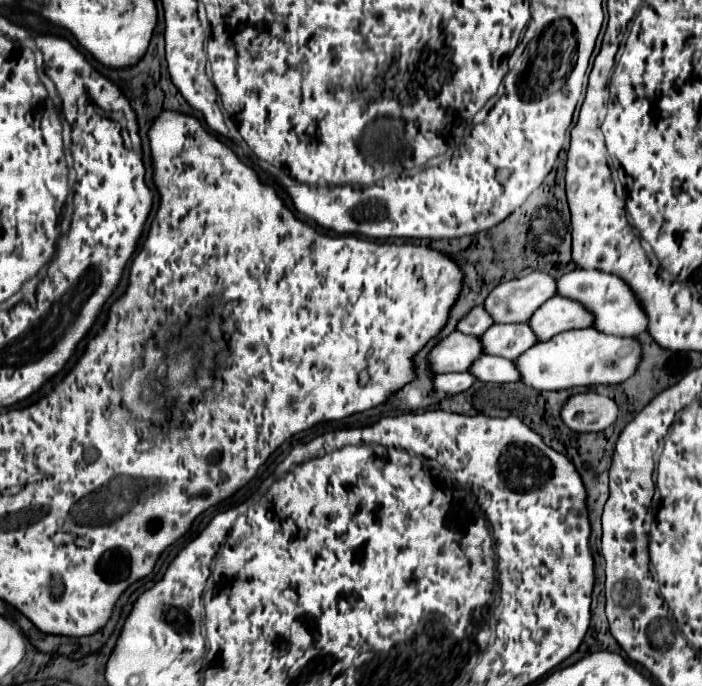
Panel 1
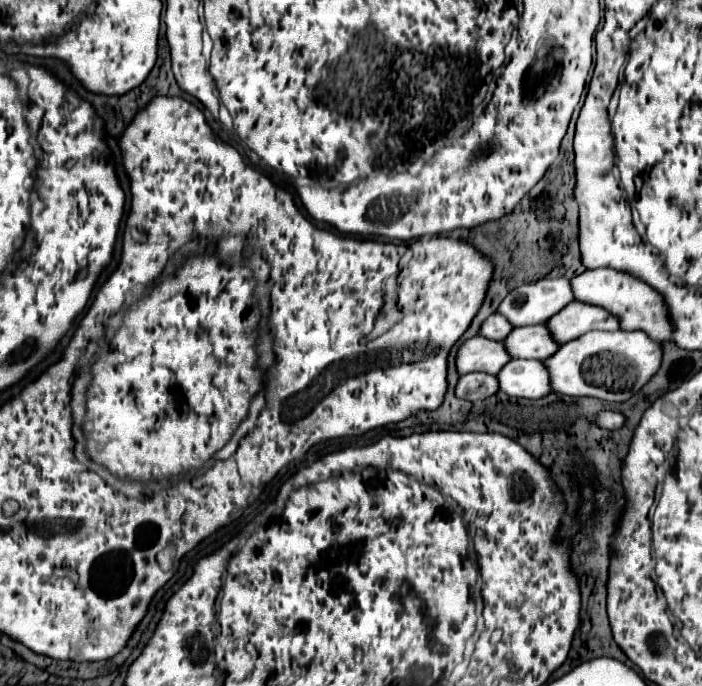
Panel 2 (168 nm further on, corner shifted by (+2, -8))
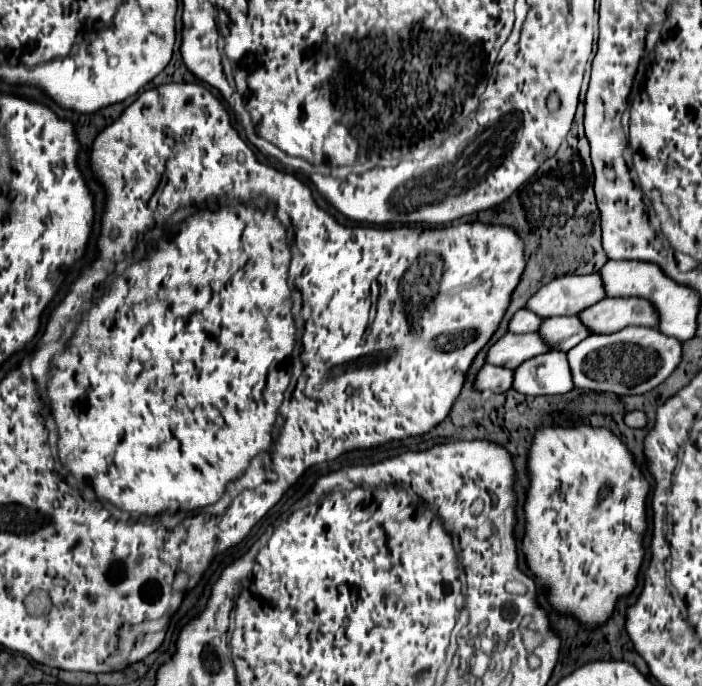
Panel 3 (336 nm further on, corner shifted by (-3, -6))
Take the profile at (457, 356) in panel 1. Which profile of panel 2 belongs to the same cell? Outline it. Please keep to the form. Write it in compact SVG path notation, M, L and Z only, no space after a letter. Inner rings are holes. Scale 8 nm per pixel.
M475 336L459 346L455 356L455 366L459 374L469 374L469 372L497 374L509 360L511 358L503 348L503 344Z

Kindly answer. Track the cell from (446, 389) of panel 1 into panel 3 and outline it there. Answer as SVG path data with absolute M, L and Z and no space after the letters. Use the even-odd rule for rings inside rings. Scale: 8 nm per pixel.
M484 364L484 368L478 372L476 376L476 388L480 392L506 392L512 388L514 382L514 370L510 368L502 368L502 366L492 366L492 364Z

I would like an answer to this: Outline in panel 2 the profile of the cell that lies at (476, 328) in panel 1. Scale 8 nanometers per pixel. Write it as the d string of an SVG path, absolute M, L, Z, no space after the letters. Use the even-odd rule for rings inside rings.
M491 314L479 328L479 336L489 340L503 340L511 332L511 324L501 314Z

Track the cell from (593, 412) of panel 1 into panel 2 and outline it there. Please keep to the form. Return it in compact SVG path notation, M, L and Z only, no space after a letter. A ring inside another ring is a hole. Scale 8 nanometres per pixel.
M603 410L595 418L595 424L599 428L605 428L605 430L619 430L623 426L623 422L625 422L623 414L621 412L611 412L611 410Z

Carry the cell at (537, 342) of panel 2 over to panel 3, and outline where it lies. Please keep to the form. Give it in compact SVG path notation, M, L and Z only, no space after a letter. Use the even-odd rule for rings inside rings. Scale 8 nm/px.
M560 316L560 318L548 318L540 326L540 336L554 348L568 352L576 344L580 344L584 338L588 338L592 332L580 322L578 316Z

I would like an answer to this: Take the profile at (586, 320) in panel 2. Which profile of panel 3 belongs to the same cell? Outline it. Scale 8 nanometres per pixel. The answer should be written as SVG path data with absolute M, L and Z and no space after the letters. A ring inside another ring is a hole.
M604 298L580 314L580 320L584 322L584 326L588 326L592 332L600 332L600 334L612 334L612 332L618 332L632 324L658 328L658 318L660 316L658 316L658 310L654 308L654 304L644 298Z

